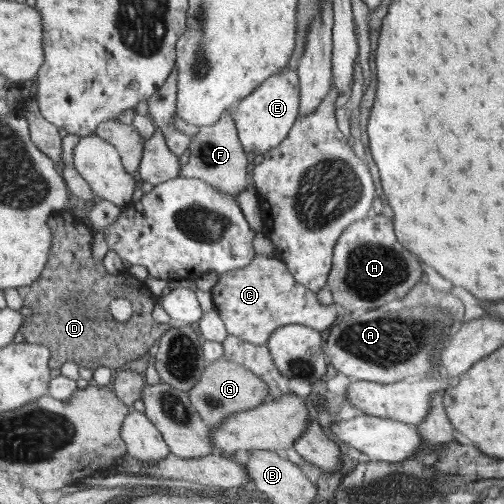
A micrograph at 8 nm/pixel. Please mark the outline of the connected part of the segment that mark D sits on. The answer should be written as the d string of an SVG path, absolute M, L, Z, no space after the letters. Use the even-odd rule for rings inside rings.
M72 213L71 216L63 214L63 216L49 218L49 228L53 230L52 258L49 259L44 274L37 282L32 286L19 288L28 308L33 308L33 320L27 319L23 326L23 335L29 342L53 343L51 360L49 360L51 369L59 369L63 361L70 360L91 366L106 365L112 374L121 370L121 365L116 366L117 360L121 360L121 364L133 364L135 368L138 368L147 357L149 348L153 348L153 342L160 340L162 333L168 329L168 326L162 326L157 323L157 320L153 320L153 308L157 308L158 297L153 296L153 292L149 291L149 284L134 278L124 270L115 275L109 274L102 260L93 258L93 252L91 252L93 232L89 230L89 226L83 219L76 218ZM117 300L129 300L132 314L128 320L121 320L121 316L113 312L113 304L117 304Z

